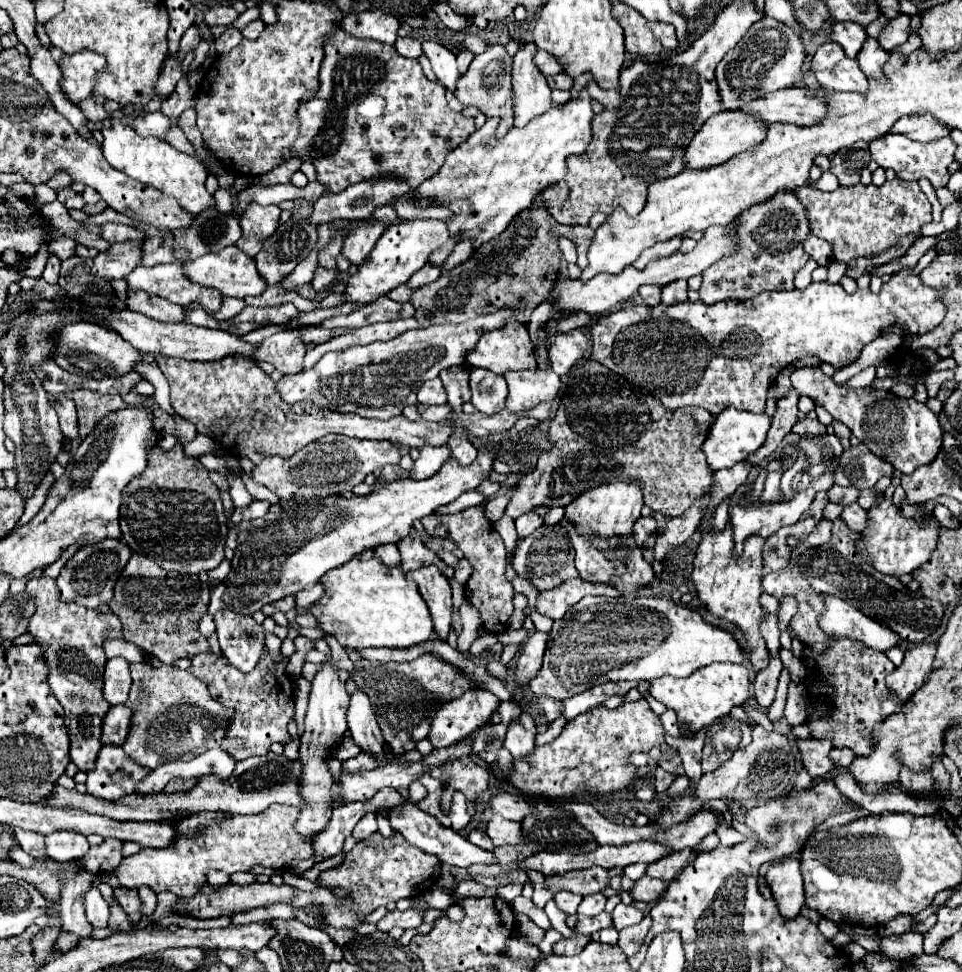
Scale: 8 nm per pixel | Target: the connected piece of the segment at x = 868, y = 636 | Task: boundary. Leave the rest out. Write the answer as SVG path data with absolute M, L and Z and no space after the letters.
M825 593L825 611L821 613L819 627L833 639L855 639L863 641L867 647L877 651L887 651L895 647L899 635L893 633L889 627L883 627L877 621L871 621L859 609L849 605L847 601Z

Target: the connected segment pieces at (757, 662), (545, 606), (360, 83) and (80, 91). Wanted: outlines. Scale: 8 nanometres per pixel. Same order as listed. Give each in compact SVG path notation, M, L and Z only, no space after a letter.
M727 521L725 529L721 531L713 531L713 529L701 529L701 541L697 547L697 555L693 561L693 583L695 583L695 591L697 597L705 603L705 607L719 615L725 617L733 623L737 623L741 627L741 631L747 635L751 651L749 651L749 659L755 667L755 671L767 667L769 663L769 651L765 645L765 639L761 637L761 621L765 619L765 609L759 603L759 597L763 593L761 589L761 575L763 575L763 545L765 539L761 539L759 535L751 535L745 541L745 549L741 553L741 557L733 555L733 529L731 523Z
M577 577L577 579L571 579L551 591L541 591L537 611L551 619L561 619L585 595L619 597L619 591L613 587L607 587L605 583L587 583Z
M337 29L337 33L325 43L325 59L321 63L319 81L321 87L317 95L301 103L297 111L301 127L297 141L289 147L289 155L297 155L303 161L313 163L319 181L333 193L373 177L395 177L411 189L419 187L419 183L441 169L445 155L475 131L473 117L465 117L447 105L445 87L437 81L429 81L417 59L399 55L393 45L371 39L355 39L343 29Z
M93 51L65 55L61 63L63 71L61 89L73 103L81 103L83 99L91 97L93 87L97 85L97 75L105 71L105 67L107 67L105 57Z

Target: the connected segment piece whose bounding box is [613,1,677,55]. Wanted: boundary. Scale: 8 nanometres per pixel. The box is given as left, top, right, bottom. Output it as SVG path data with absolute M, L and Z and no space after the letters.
M617 1L613 17L625 31L625 47L637 55L653 55L677 47L675 27L667 23L651 23L633 7Z

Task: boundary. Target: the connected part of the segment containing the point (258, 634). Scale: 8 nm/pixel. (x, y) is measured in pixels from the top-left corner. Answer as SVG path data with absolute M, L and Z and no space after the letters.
M233 611L217 613L215 625L223 657L239 671L253 671L265 653L263 625L255 623L253 617L235 615Z

